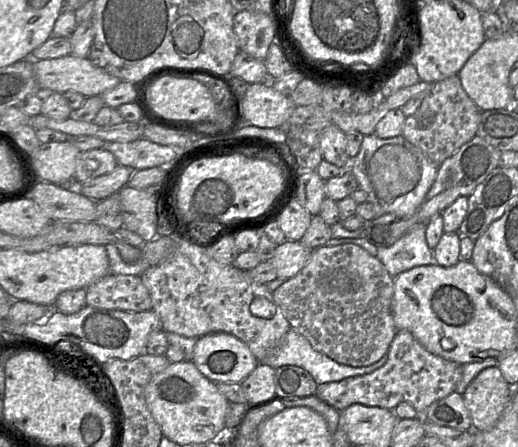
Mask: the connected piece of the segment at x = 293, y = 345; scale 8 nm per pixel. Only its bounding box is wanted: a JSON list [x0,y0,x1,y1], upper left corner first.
[259,329,388,385]

